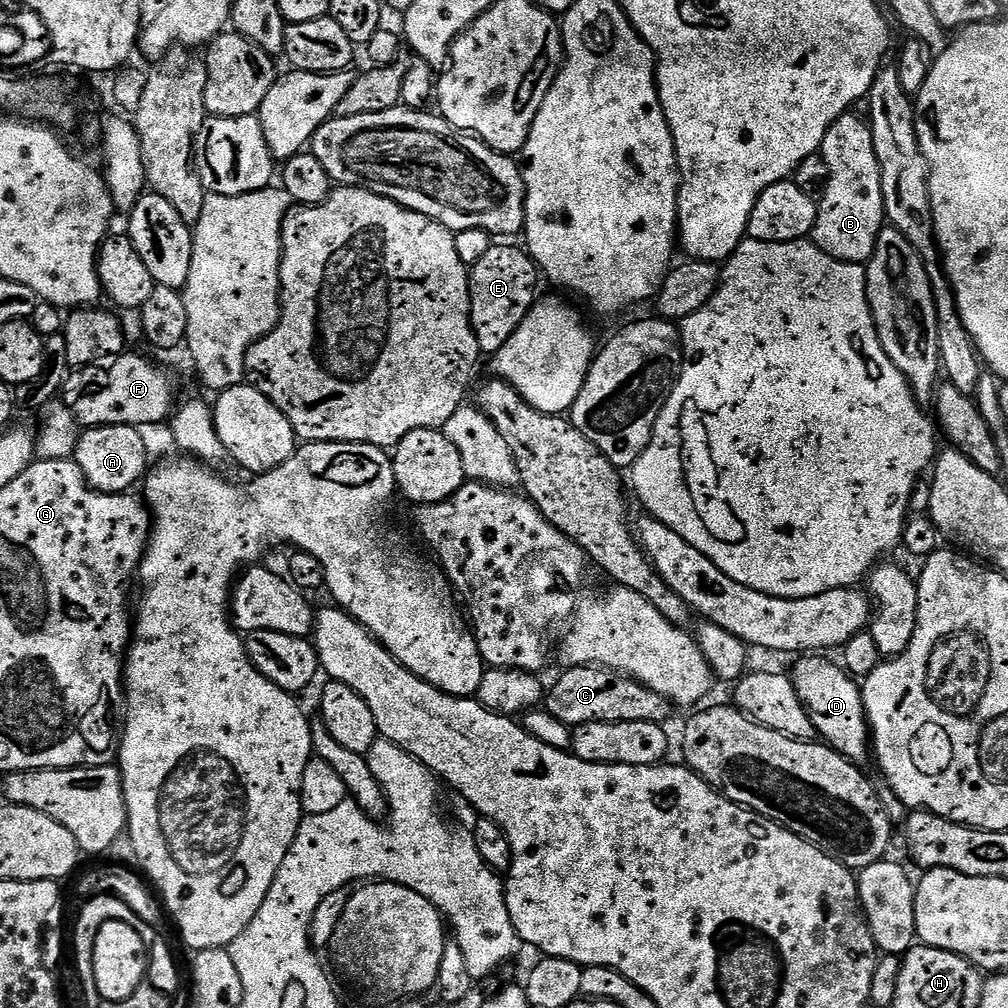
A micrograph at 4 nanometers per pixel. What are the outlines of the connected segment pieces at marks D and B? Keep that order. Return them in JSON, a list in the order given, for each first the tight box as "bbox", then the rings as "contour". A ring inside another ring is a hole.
[{"bbox":[790,654,870,766],"contour":[[[804,654],[790,669],[792,685],[804,709],[810,714],[816,735],[821,741],[840,751],[857,766],[870,760],[870,729],[864,713],[864,694],[861,685],[844,671],[839,663],[831,664],[820,654]]]},{"bbox":[810,110,886,264],"contour":[[[849,110],[838,117],[830,130],[826,130],[826,138],[820,147],[819,155],[824,157],[826,166],[830,166],[830,178],[818,200],[816,225],[810,240],[834,258],[864,264],[874,254],[878,234],[886,226],[886,217],[872,126],[863,115],[855,116],[854,113]]]}]

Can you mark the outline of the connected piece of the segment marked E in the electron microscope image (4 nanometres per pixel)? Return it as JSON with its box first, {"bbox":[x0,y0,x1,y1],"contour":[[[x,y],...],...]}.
{"bbox":[468,243,538,354],"contour":[[[493,243],[477,264],[471,265],[468,285],[472,295],[472,329],[478,338],[481,353],[495,354],[510,342],[510,334],[518,326],[538,299],[536,293],[536,263],[523,247],[511,248],[511,243]]]}

